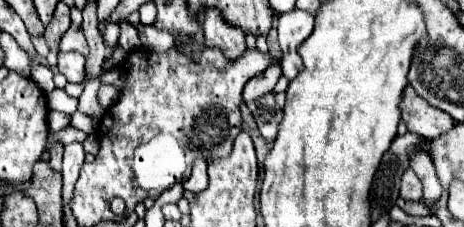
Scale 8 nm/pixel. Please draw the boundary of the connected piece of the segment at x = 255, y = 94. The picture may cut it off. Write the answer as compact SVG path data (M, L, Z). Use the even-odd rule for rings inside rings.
M274 64L274 66L268 66L266 72L254 76L252 80L248 80L246 86L244 86L244 102L250 102L254 98L260 98L262 94L272 92L272 88L276 86L280 76L282 76L280 64Z

